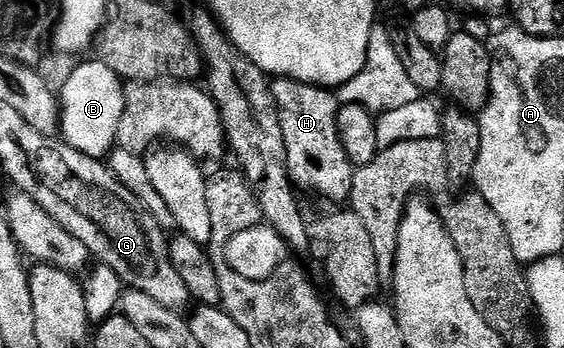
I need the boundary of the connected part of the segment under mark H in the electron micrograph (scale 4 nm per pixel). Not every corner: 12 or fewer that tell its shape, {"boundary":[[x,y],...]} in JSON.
{"boundary":[[279,77],[289,180],[348,202],[355,166],[328,88]]}

